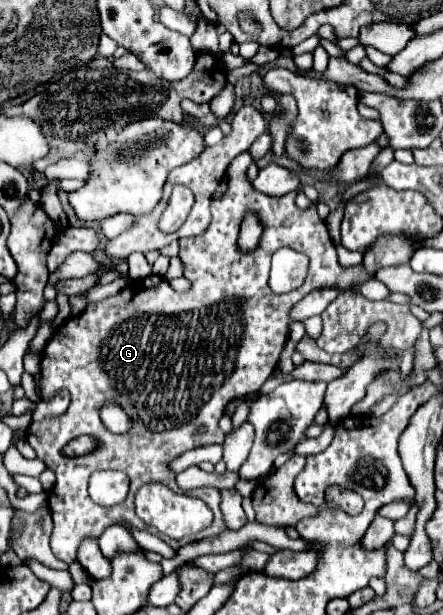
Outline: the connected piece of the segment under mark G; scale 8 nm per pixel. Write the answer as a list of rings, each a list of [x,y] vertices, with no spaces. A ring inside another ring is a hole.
[[[249,151],[239,154],[230,163],[225,195],[221,199],[211,199],[213,221],[207,235],[179,240],[179,259],[189,275],[195,273],[195,277],[189,277],[189,291],[177,293],[166,278],[149,275],[114,297],[89,303],[83,313],[69,317],[67,323],[53,333],[41,353],[37,387],[43,395],[47,395],[41,396],[42,400],[51,399],[53,393],[61,389],[71,393],[71,405],[61,417],[31,423],[27,429],[29,445],[57,475],[49,497],[55,523],[51,549],[65,563],[75,561],[81,539],[97,539],[109,525],[115,525],[121,519],[127,519],[137,529],[145,529],[161,537],[175,551],[191,541],[225,531],[219,511],[221,497],[213,487],[209,487],[209,491],[193,491],[193,497],[211,507],[213,523],[209,529],[197,533],[197,537],[179,541],[159,535],[155,527],[149,527],[135,515],[135,493],[145,483],[165,483],[171,491],[182,492],[176,483],[175,473],[171,473],[167,465],[177,455],[193,447],[225,441],[225,433],[219,429],[225,405],[233,399],[257,393],[269,379],[279,363],[279,355],[289,335],[289,309],[313,289],[341,289],[341,295],[321,313],[323,331],[316,343],[327,353],[345,353],[357,347],[367,329],[377,321],[387,323],[387,333],[375,345],[369,345],[367,353],[389,345],[405,351],[413,347],[421,333],[421,323],[413,317],[407,303],[369,301],[361,293],[353,291],[353,285],[369,281],[371,275],[361,265],[345,269],[337,263],[333,241],[315,207],[299,209],[293,201],[295,193],[269,197],[255,191],[247,181],[247,167],[251,163],[253,159]],[[249,211],[261,219],[263,235],[253,251],[243,253],[237,247],[237,237],[243,217]],[[279,247],[297,249],[299,253],[305,253],[311,263],[305,283],[285,295],[275,295],[267,285],[271,255]],[[97,341],[103,341],[103,349],[99,351]],[[107,401],[119,403],[133,419],[133,429],[129,433],[113,435],[105,429],[99,409]],[[197,425],[207,425],[207,433],[201,437],[195,435]],[[81,435],[95,437],[99,445],[89,455],[71,459],[61,457],[65,443]],[[101,469],[125,471],[131,477],[131,489],[125,501],[113,507],[93,503],[87,493],[87,485],[91,473]]]

